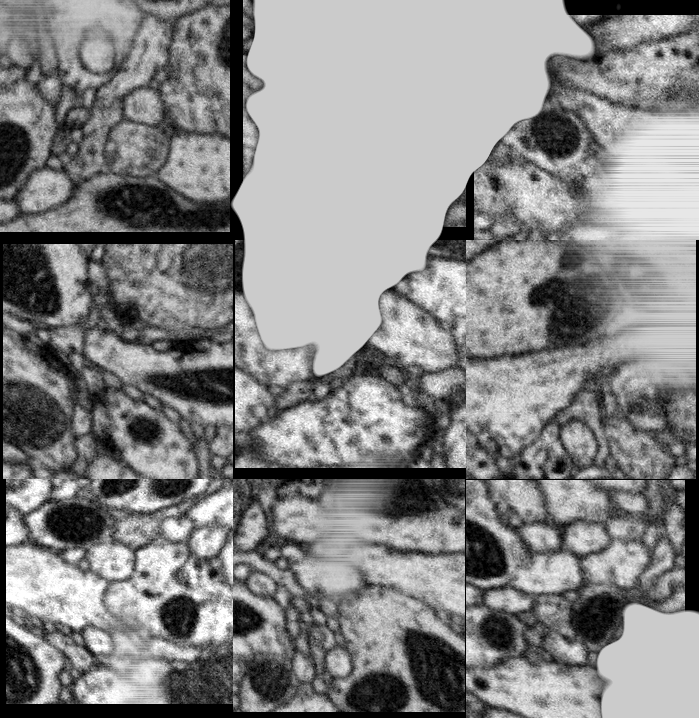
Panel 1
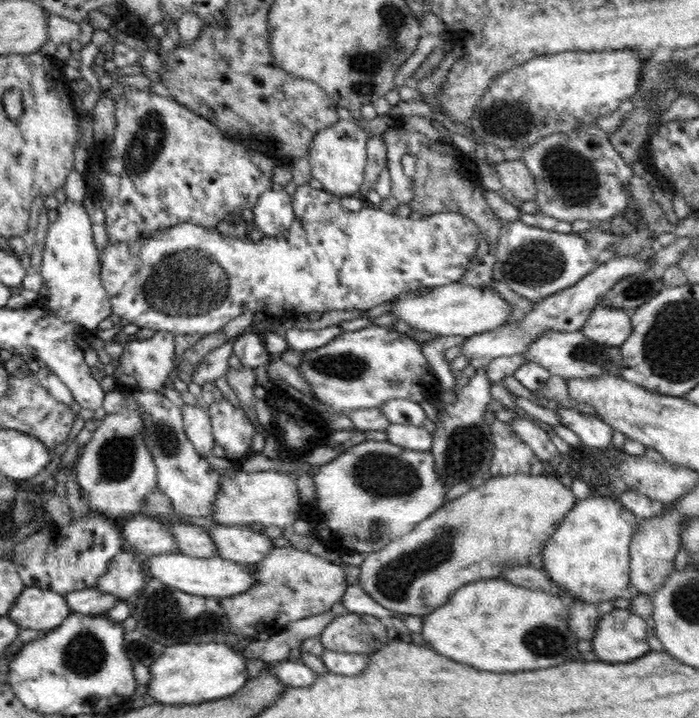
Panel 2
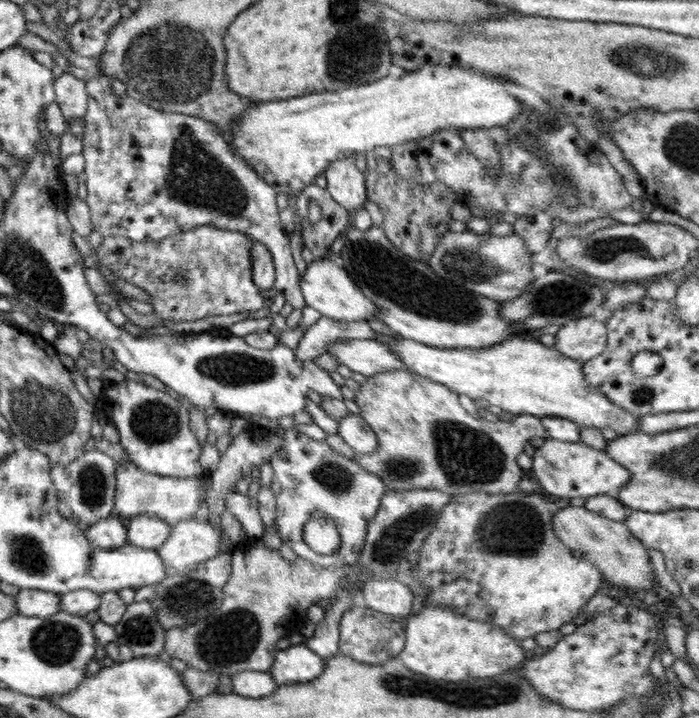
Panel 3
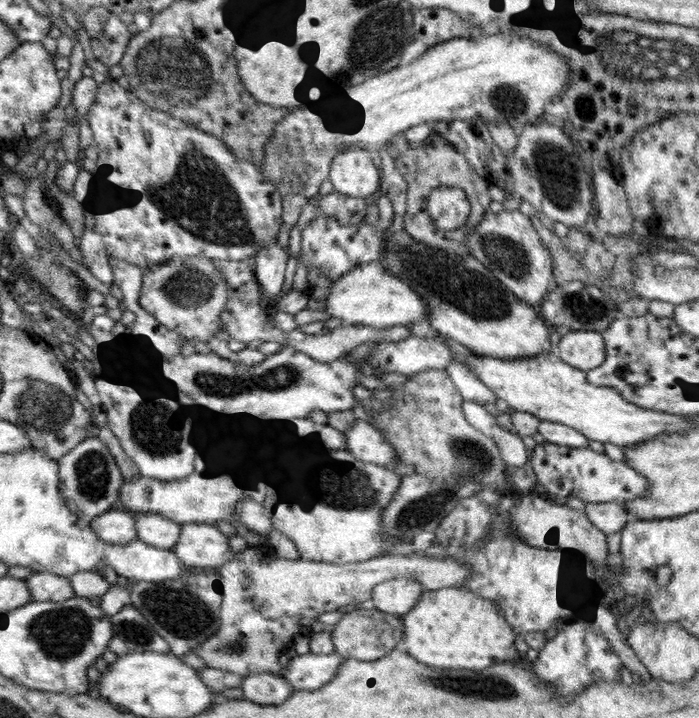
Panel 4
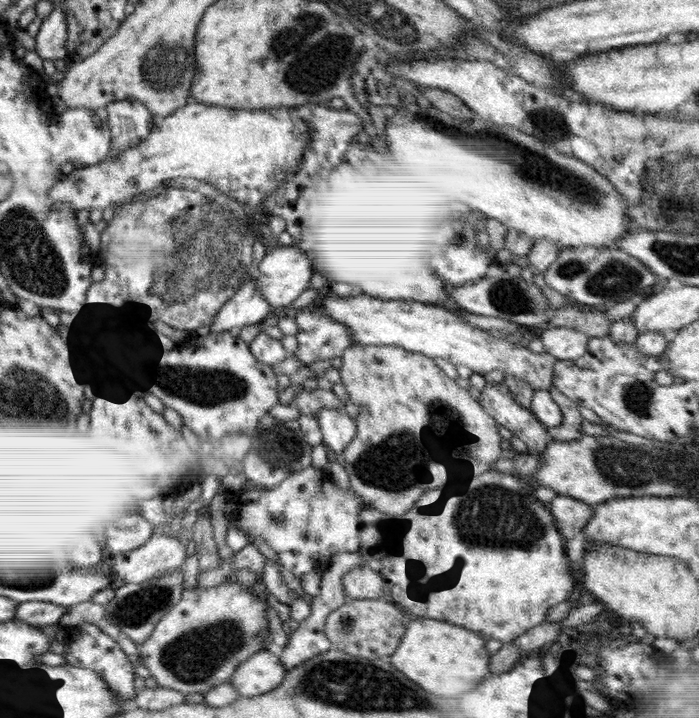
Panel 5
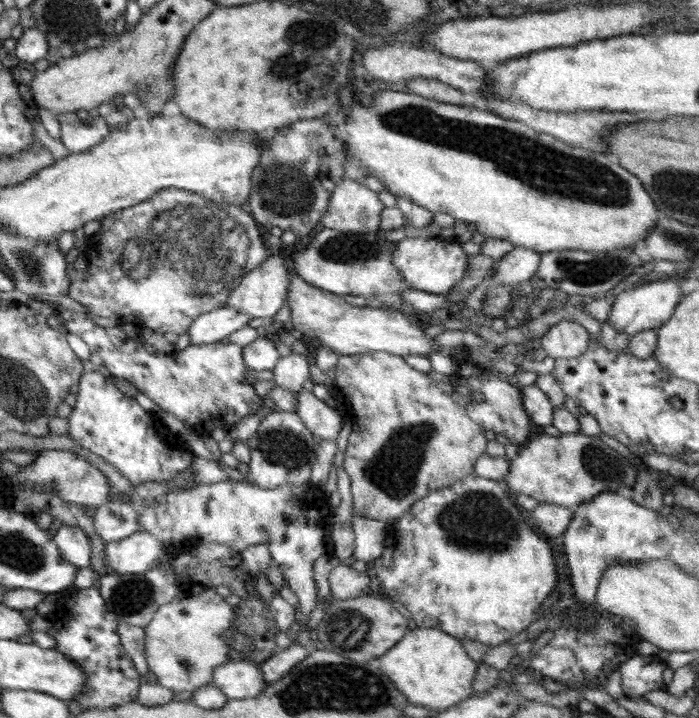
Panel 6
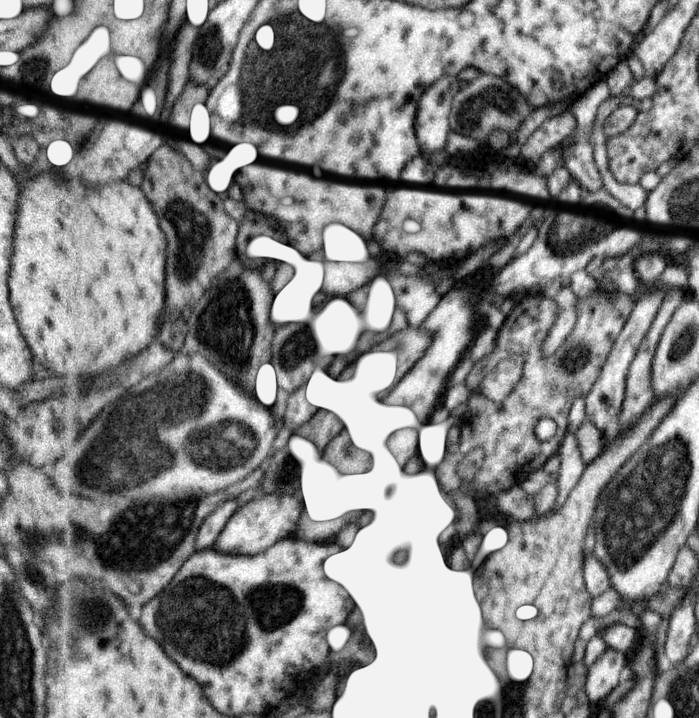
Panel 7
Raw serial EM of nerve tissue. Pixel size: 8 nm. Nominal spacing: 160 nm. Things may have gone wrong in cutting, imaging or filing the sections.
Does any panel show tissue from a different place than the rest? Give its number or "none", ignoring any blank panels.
7

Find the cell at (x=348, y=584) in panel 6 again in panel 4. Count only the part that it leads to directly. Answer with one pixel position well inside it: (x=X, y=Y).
(x=396, y=596)

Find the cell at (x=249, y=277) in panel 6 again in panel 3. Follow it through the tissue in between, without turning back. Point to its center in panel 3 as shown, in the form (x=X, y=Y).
(x=328, y=287)

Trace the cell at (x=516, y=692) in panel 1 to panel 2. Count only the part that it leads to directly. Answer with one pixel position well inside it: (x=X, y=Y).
(x=182, y=674)

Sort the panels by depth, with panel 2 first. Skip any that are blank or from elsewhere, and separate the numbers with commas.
2, 4, 3, 1, 5, 6

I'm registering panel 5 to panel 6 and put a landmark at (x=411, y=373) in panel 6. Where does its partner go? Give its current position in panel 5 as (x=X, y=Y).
(x=417, y=365)

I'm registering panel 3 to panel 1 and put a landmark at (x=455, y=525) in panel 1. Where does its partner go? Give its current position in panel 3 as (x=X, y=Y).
(x=454, y=308)

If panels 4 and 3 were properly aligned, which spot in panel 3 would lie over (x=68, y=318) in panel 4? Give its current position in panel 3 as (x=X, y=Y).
(x=60, y=320)

